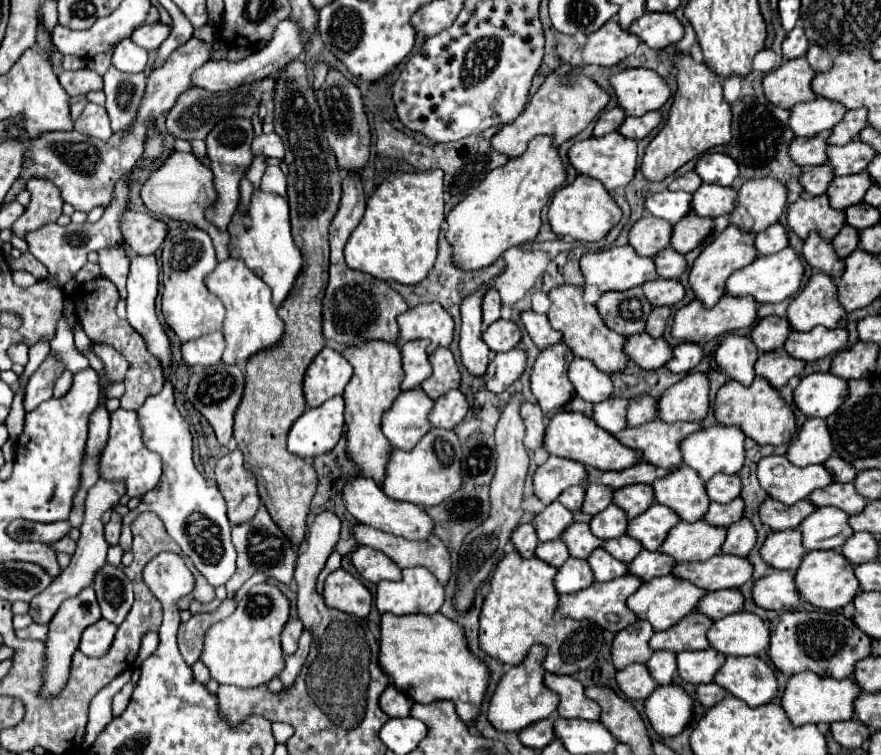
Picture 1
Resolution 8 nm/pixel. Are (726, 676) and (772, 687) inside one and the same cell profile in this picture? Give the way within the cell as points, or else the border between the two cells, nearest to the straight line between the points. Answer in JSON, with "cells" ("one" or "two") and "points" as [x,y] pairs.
{"cells":"one","points":[[737,690],[759,698]]}

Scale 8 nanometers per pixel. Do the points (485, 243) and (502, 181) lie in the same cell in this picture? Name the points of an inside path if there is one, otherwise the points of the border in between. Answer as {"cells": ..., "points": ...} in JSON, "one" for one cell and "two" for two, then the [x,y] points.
{"cells":"one","points":[[476,236]]}

